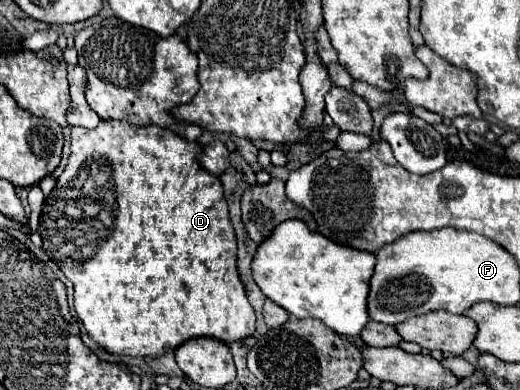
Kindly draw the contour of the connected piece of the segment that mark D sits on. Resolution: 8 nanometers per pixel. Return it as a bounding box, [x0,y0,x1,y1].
[39,120,255,358]

